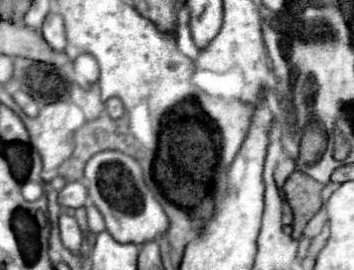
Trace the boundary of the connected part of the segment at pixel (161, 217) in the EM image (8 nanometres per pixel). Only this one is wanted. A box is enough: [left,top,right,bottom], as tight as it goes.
[84,151,168,243]

